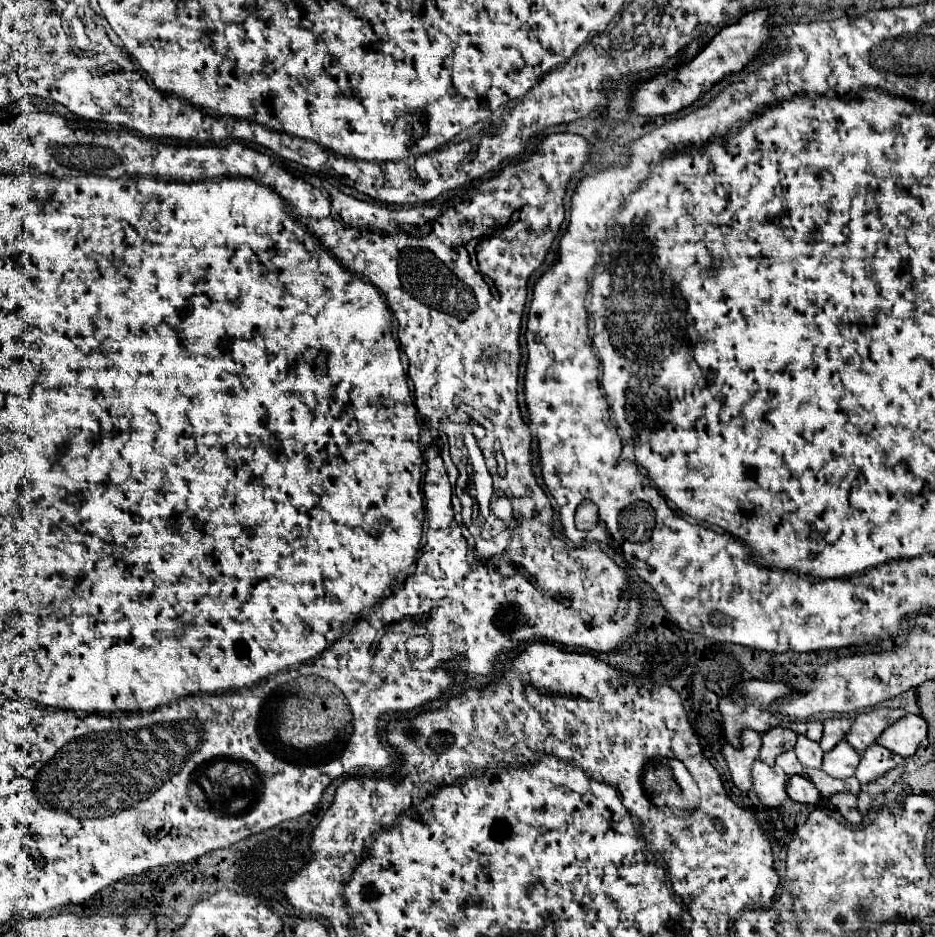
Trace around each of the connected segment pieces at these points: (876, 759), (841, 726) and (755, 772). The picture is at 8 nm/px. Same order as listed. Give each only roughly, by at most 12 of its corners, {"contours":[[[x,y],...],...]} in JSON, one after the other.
{"contours":[[[875,743],[861,753],[859,783],[871,783],[903,763],[901,755]],[[845,717],[825,719],[819,745],[823,751],[843,741],[851,727]],[[757,759],[751,767],[753,791],[763,805],[789,799],[787,775]]]}

